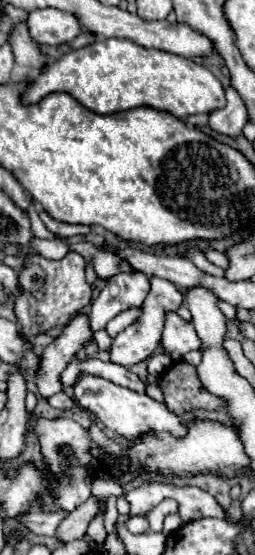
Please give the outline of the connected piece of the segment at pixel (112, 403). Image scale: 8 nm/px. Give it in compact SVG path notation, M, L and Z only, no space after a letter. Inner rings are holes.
M80 375L78 383L74 385L74 391L76 391L76 401L80 403L80 407L94 413L110 431L114 431L130 441L138 441L142 435L146 435L150 431L170 433L176 439L182 439L188 433L186 423L176 413L172 413L164 403L154 401L146 393L130 391L126 387L120 387L112 381L106 381L102 377L94 377L94 375Z

